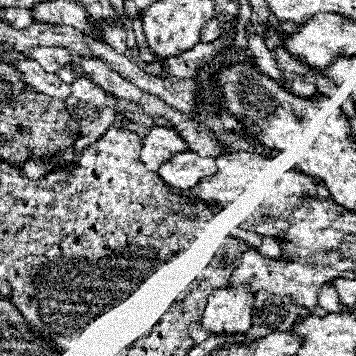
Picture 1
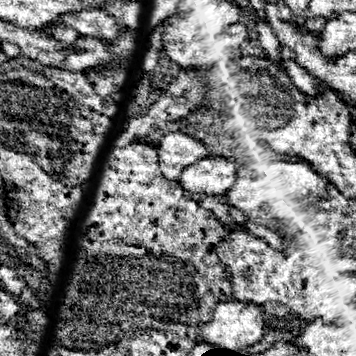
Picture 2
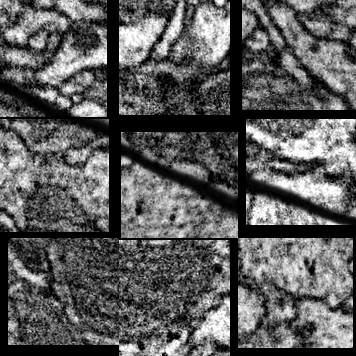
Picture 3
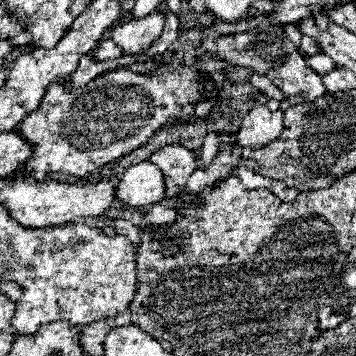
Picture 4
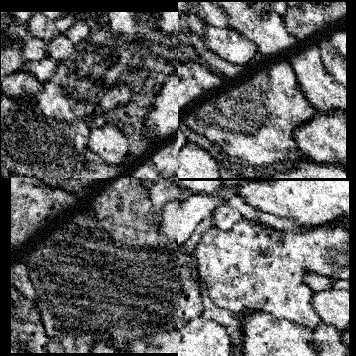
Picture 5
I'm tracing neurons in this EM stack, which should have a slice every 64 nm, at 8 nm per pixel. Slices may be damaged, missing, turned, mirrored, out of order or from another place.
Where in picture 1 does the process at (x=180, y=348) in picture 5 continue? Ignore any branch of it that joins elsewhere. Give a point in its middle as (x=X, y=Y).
(x=227, y=310)

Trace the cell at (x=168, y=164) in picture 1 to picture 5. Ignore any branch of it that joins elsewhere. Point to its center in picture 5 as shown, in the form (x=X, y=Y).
(x=196, y=171)

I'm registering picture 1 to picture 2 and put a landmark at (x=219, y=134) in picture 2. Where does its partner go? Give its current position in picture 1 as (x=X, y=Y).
(x=197, y=123)

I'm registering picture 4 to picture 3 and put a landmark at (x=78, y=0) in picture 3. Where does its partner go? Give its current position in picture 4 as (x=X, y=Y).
(x=275, y=6)

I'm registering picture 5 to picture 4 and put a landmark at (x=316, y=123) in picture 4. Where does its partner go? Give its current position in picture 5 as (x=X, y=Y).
(x=58, y=139)

